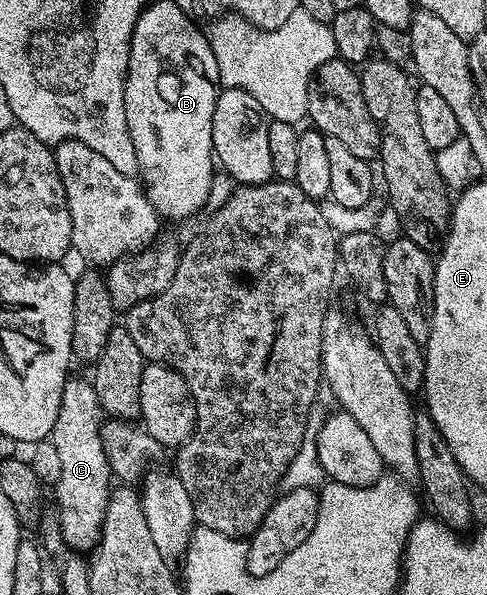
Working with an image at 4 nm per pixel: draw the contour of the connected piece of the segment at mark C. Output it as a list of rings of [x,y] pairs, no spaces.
[[[88,377],[66,378],[51,441],[59,448],[60,461],[59,480],[55,483],[57,522],[61,525],[62,540],[73,552],[92,551],[101,540],[101,525],[111,493],[111,471],[105,455],[105,440],[101,437],[102,421],[103,411],[92,381]]]

